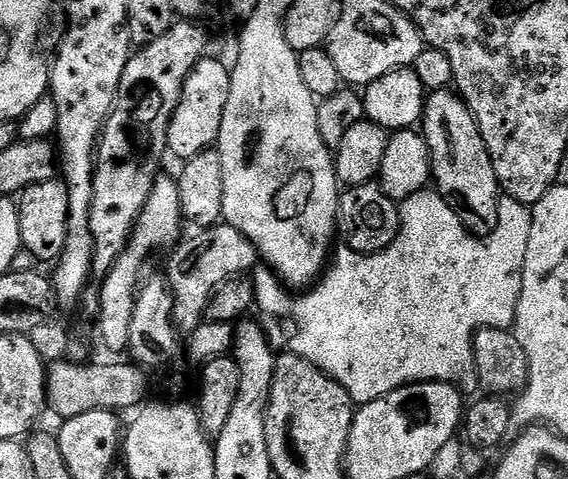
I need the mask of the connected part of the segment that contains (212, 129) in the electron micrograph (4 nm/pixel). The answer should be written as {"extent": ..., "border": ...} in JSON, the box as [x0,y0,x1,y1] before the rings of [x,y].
{"extent":[167,57,231,161],"border":[[[206,57],[195,65],[195,69],[185,78],[179,105],[167,129],[168,154],[178,161],[195,157],[210,150],[219,137],[219,125],[223,125],[223,109],[227,109],[227,97],[231,93],[231,71],[217,59]]]}

